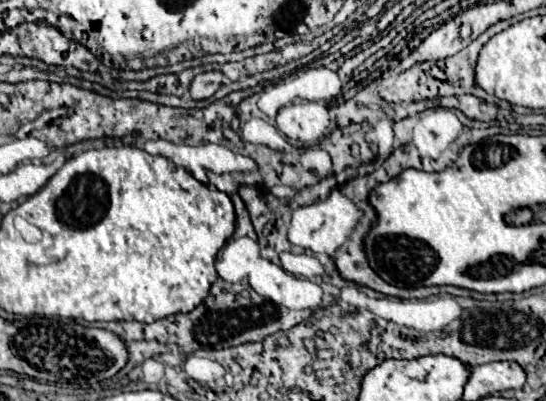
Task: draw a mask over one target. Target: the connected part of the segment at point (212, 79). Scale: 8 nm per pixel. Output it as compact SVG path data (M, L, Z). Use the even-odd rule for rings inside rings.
M209 71L209 73L201 73L201 75L197 75L195 79L193 79L193 83L191 83L191 97L195 99L195 101L199 101L199 99L209 99L209 97L213 97L215 95L215 91L223 85L223 81L225 81L225 75L221 73L221 71Z

